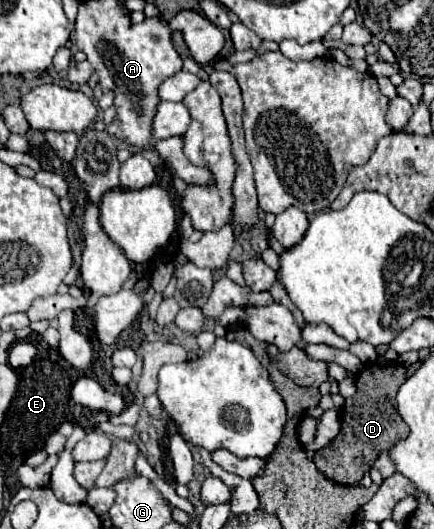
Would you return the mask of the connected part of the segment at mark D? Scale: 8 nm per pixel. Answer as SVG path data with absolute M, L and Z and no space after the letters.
M386 363L386 365L368 365L356 377L356 395L348 397L342 409L342 429L338 437L316 451L314 463L316 467L336 483L356 485L360 483L360 455L364 465L372 465L380 453L386 453L398 439L408 435L408 425L402 421L396 411L396 391L398 387L418 369L414 365L402 363Z

